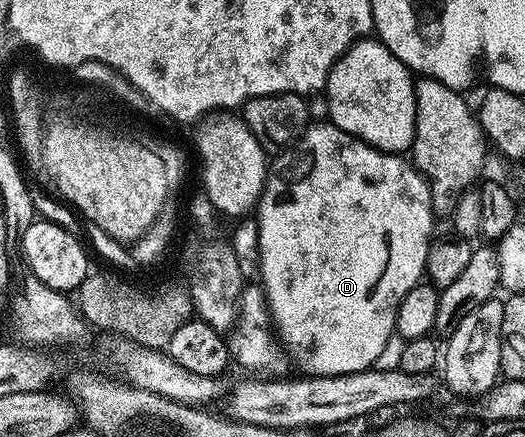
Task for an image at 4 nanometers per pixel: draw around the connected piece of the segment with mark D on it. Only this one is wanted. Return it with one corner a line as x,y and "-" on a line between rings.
330,121
313,122
308,130
300,136
298,142
295,144
294,150
296,150
296,152
293,153
292,160
290,160
281,171
273,170
271,174
269,174
268,179
264,183
264,191
260,194
258,214
254,219
257,223
257,229
260,231
260,276
258,279
264,288
264,295
268,299
269,307
272,310
272,320
275,328
278,330
279,336
283,339
283,342
291,348
294,355
294,350
296,350
297,357
309,367
309,372
323,373
325,375
349,375
355,371
367,371
373,366
374,362
378,360
378,355
382,353
384,347
386,347
387,339
391,337
396,330
396,314
398,313
398,305
402,305
402,297
406,297
406,293
410,293
410,289
414,289
414,285
418,285
425,278
426,257
430,253
430,245
434,242
434,234
432,235
432,211
434,212
432,189
429,180
425,179
403,154
380,151
378,148
362,142
358,137
354,137
350,133
338,129

